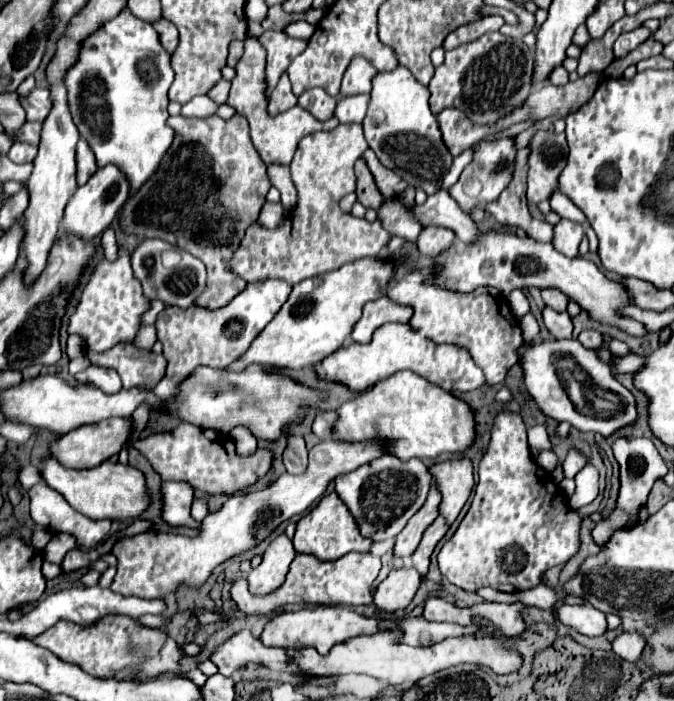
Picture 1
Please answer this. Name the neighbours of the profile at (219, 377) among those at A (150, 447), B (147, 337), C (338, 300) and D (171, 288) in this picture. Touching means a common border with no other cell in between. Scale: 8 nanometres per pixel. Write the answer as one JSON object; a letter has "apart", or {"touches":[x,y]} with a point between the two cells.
{"A":{"touches":[205,427]},"B":"apart","C":{"touches":[245,368]},"D":"apart"}

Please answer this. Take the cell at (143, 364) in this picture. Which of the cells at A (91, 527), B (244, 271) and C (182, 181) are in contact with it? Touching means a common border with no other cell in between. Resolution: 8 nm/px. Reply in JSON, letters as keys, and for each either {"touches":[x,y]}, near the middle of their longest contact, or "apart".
{"A":"apart","B":"apart","C":"apart"}

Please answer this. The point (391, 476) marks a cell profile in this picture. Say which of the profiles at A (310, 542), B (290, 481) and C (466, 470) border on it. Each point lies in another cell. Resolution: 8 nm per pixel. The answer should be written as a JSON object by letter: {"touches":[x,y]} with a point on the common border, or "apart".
{"A":{"touches":[351,515]},"B":{"touches":[357,467]},"C":{"touches":[431,473]}}

